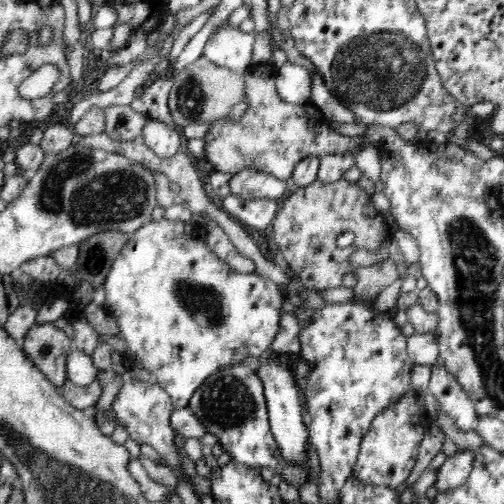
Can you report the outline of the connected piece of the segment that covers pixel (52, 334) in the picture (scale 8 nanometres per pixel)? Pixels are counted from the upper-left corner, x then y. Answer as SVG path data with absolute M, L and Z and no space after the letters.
M35 323L26 334L22 348L46 378L60 388L67 381L66 358L71 350L71 338L52 323Z

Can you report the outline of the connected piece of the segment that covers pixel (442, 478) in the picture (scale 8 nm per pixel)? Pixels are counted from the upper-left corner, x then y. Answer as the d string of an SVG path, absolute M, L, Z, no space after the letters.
M460 449L457 453L449 456L438 470L435 481L437 492L458 488L464 484L472 472L472 462L476 450Z

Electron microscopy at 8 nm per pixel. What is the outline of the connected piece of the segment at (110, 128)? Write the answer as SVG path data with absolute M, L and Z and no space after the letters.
M110 105L105 108L105 131L120 142L133 141L141 136L147 118L132 105Z

